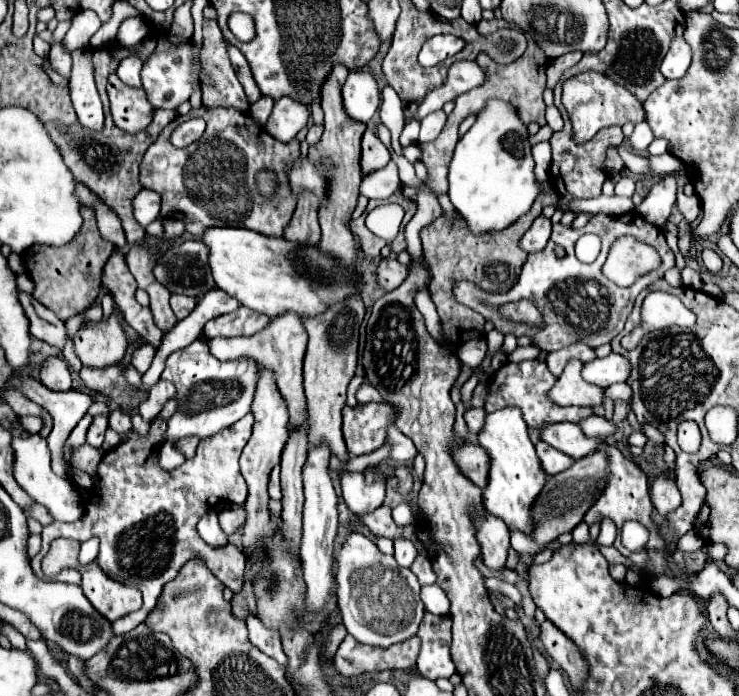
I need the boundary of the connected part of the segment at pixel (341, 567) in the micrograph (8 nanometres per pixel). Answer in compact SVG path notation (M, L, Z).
M353 531L343 541L335 555L337 559L337 605L343 625L357 641L377 647L389 647L411 639L425 615L425 607L419 597L417 577L399 567L395 557L385 555L365 535Z

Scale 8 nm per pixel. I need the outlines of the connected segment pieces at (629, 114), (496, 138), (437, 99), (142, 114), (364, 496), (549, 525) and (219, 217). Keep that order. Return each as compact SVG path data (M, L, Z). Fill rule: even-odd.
M581 73L563 85L563 105L573 121L575 139L579 143L589 141L599 129L611 127L611 125L625 125L625 123L641 123L645 117L645 111L635 95L631 95L625 87L617 85L609 77L601 73Z
M491 99L455 147L449 165L449 199L473 233L505 229L531 209L539 193L533 167L527 125L519 121L513 105Z
M455 61L449 67L447 81L425 95L423 103L417 109L417 117L419 119L427 117L429 113L441 109L447 101L453 101L457 95L483 85L483 81L485 81L485 73L475 61Z
M117 75L109 77L107 85L113 121L119 129L127 133L139 133L147 129L153 117L151 103L147 101L143 89L131 89L121 83Z
M343 473L341 487L343 487L343 499L347 507L359 517L383 505L383 499L385 499L383 483L367 485L363 473Z
M591 453L583 459L577 459L573 467L567 471L549 477L547 485L543 487L541 495L537 497L533 505L533 519L535 519L535 531L531 539L537 543L549 543L557 539L563 531L573 531L583 521L583 515L587 509L599 499L599 493L603 493L603 485L607 483L607 453Z
M201 107L201 109L193 111L191 115L199 115L207 123L203 137L195 145L177 149L169 143L171 131L177 125L181 125L181 119L175 119L161 131L157 141L147 149L143 163L141 163L141 185L151 191L157 191L163 199L161 217L181 219L187 225L187 233L191 233L195 237L201 237L203 229L209 229L209 227L245 227L245 229L253 229L257 233L269 235L269 237L283 237L283 229L295 211L295 197L291 197L291 191L287 189L287 161L295 161L295 157L299 157L299 143L293 139L289 145L283 145L283 143L271 139L249 117L249 113L241 113L235 109ZM259 169L271 169L279 175L279 195L269 203L265 203L261 199L257 185L255 185L255 173Z

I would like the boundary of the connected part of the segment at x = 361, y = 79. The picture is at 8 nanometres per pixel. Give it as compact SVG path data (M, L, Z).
M351 71L343 85L343 105L351 119L367 123L381 103L379 83L369 71Z

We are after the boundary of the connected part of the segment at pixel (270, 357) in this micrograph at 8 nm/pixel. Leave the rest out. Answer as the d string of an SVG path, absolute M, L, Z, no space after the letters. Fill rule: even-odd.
M285 313L281 317L275 317L269 323L269 327L265 327L261 333L255 333L251 337L215 337L207 339L207 345L209 345L211 353L221 361L231 361L237 357L253 357L265 369L271 369L271 373L275 375L277 389L283 395L283 399L287 401L289 427L295 425L295 421L299 421L299 417L303 417L305 393L303 393L303 377L301 377L303 371L301 369L303 369L303 355L305 355L305 347L307 347L307 331L295 313Z

